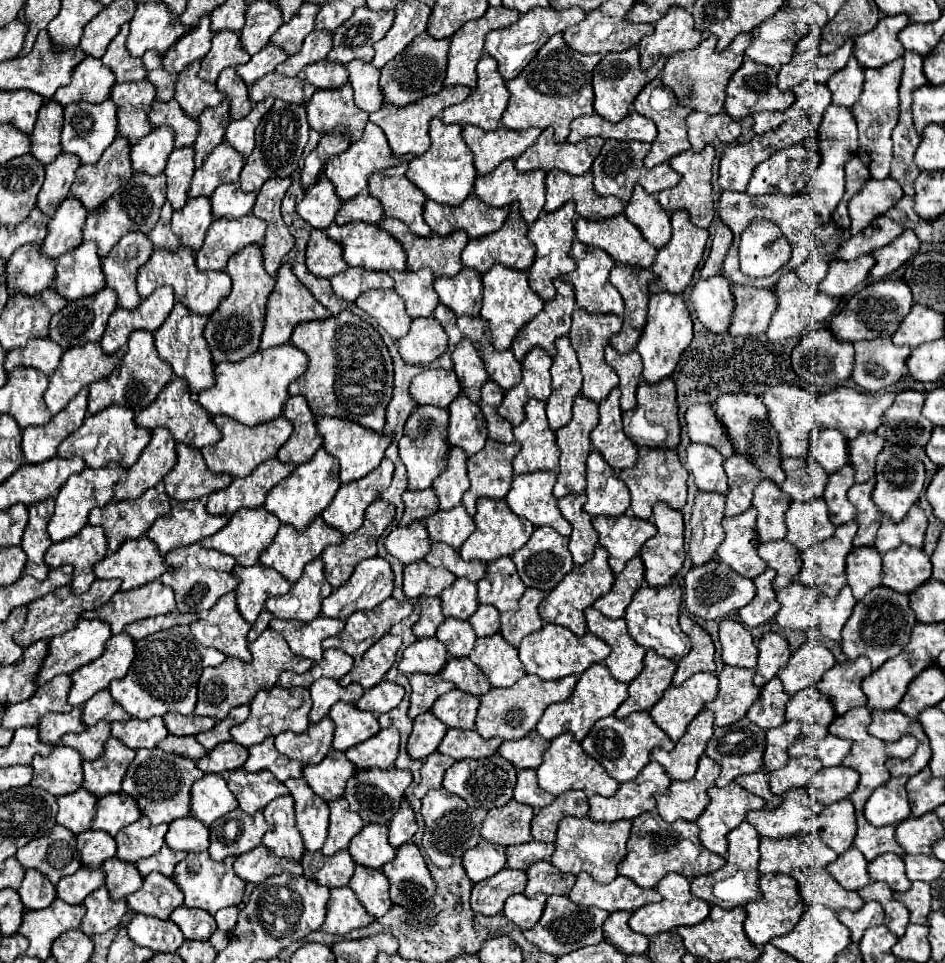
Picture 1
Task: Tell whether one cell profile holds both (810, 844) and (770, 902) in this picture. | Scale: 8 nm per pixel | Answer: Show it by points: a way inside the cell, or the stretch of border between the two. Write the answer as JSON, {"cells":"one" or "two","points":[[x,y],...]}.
{"cells":"two","points":[[760,876],[772,872],[784,872],[784,874],[790,875],[796,881],[797,891],[800,895],[800,900],[803,900],[807,907]]}

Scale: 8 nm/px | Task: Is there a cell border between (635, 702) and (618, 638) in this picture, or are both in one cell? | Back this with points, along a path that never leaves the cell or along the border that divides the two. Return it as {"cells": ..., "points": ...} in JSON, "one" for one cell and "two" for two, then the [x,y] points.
{"cells":"two","points":[[628,684],[643,671],[646,650]]}

